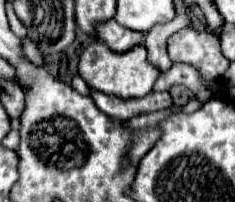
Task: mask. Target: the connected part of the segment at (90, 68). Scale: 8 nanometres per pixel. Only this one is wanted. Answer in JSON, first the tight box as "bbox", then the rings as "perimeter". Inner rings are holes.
{"bbox":[78,41,158,99],"perimeter":[[[102,41],[88,45],[78,61],[78,75],[86,81],[88,87],[102,91],[106,95],[114,95],[120,99],[138,99],[150,93],[152,85],[158,79],[158,69],[146,61],[146,47],[132,49],[132,53],[112,53]]]}

